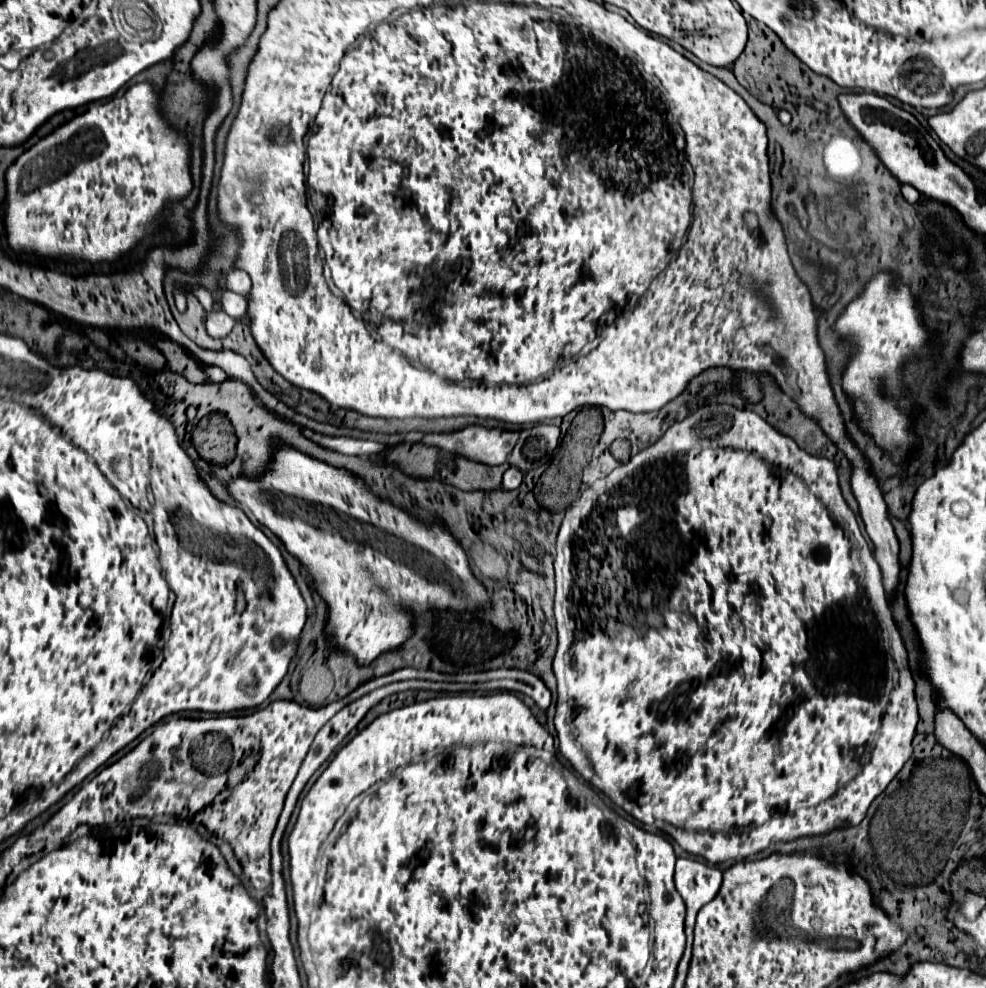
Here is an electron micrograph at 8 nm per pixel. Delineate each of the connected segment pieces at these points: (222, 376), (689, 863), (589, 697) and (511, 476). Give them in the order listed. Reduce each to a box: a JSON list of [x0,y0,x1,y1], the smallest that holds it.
[[197,360,229,382],[675,858,721,956],[552,404,919,864],[503,466,523,490]]

